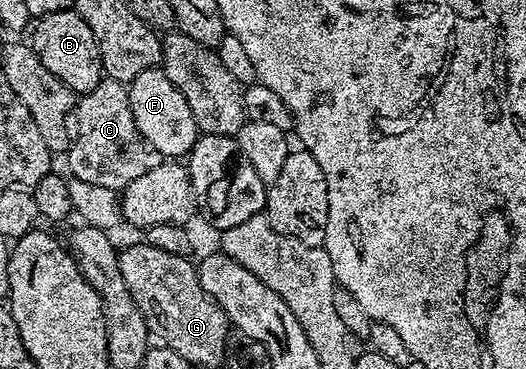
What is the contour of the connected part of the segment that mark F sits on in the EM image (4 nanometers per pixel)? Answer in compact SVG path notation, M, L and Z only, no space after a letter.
M161 66L144 69L140 77L130 82L128 105L132 105L132 118L136 121L136 129L144 133L144 141L148 141L148 145L152 145L164 157L189 156L200 134L196 117L192 117L192 109L188 109L184 93L180 93L180 89L176 89L176 85L168 81Z

